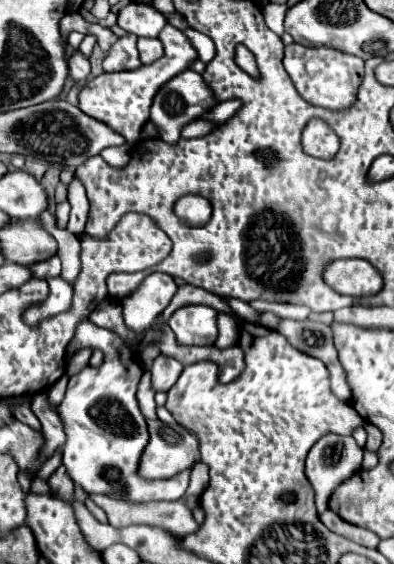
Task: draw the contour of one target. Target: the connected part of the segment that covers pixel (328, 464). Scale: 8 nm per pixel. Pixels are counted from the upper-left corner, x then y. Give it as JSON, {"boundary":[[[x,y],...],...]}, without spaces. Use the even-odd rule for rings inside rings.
{"boundary":[[[328,433],[314,443],[314,447],[310,449],[306,457],[306,477],[312,483],[312,489],[316,493],[318,513],[326,511],[326,497],[330,497],[336,483],[342,483],[342,479],[350,477],[360,467],[362,467],[362,447],[358,447],[354,437],[342,437],[342,435]]]}

